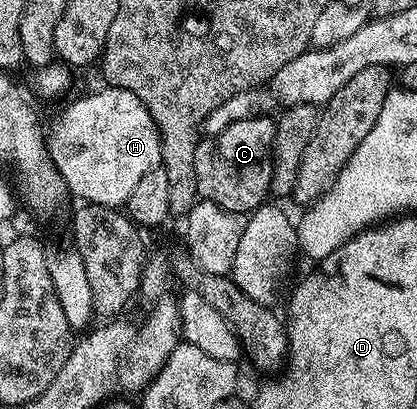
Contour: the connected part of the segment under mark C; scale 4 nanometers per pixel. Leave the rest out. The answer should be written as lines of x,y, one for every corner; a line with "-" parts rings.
254,116
238,122
229,122
214,138
202,137
195,148
195,180
198,195
206,202
219,204
219,208
236,214
250,215
270,197
269,185
273,171
273,142
269,136
275,136
276,121
271,117

